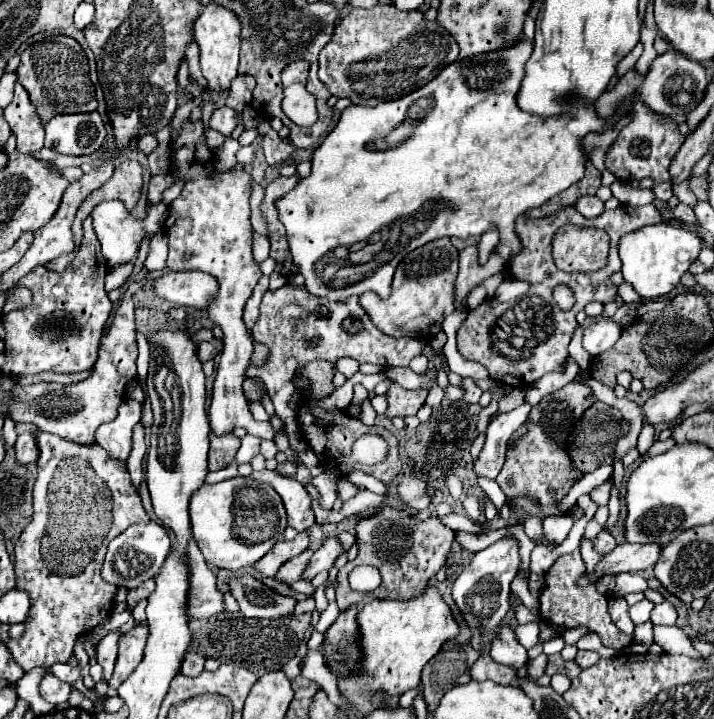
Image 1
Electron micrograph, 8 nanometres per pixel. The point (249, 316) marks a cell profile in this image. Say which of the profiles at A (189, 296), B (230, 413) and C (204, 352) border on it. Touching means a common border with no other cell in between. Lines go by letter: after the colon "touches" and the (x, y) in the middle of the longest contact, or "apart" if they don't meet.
A: apart
B: touches (244, 306)
C: apart

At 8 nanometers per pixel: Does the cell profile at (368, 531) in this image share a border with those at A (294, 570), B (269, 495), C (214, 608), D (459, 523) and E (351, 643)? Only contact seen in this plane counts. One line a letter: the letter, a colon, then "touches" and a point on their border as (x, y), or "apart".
A: apart
B: apart
C: apart
D: touches (445, 524)
E: touches (349, 606)

